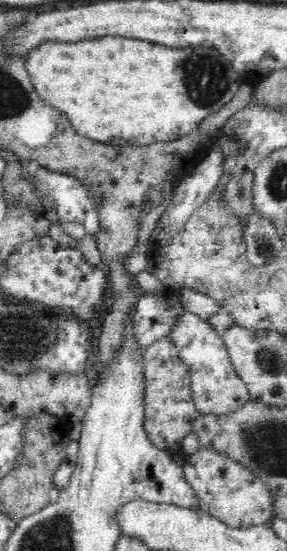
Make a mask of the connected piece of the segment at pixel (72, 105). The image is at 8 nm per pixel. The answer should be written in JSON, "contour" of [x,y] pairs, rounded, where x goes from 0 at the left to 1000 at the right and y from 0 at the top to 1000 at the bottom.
{"contour":[[[359,62],[324,65],[324,69],[265,71],[261,76],[244,73],[233,76],[230,71],[213,69],[157,69],[150,76],[125,78],[122,83],[94,91],[84,111],[105,134],[105,143],[125,162],[125,171],[157,191],[185,192],[185,196],[213,200],[226,211],[240,211],[240,218],[247,218],[261,236],[296,250],[314,250],[359,261],[397,261],[401,265],[449,265],[449,261],[463,265],[484,265],[484,261],[519,263],[533,258],[582,258],[624,252],[666,240],[732,203],[756,203],[763,196],[784,192],[819,174],[840,154],[840,136],[791,109],[791,103],[753,87],[714,83],[575,83],[491,69],[443,69],[425,62]]]}

